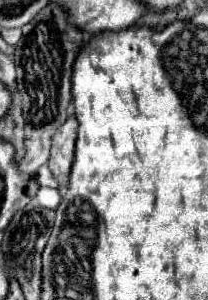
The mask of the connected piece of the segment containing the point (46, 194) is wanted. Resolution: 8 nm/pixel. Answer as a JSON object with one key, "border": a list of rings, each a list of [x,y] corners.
{"border":[[[41,188],[37,192],[37,204],[45,208],[57,208],[61,202],[61,194],[55,188]]]}

